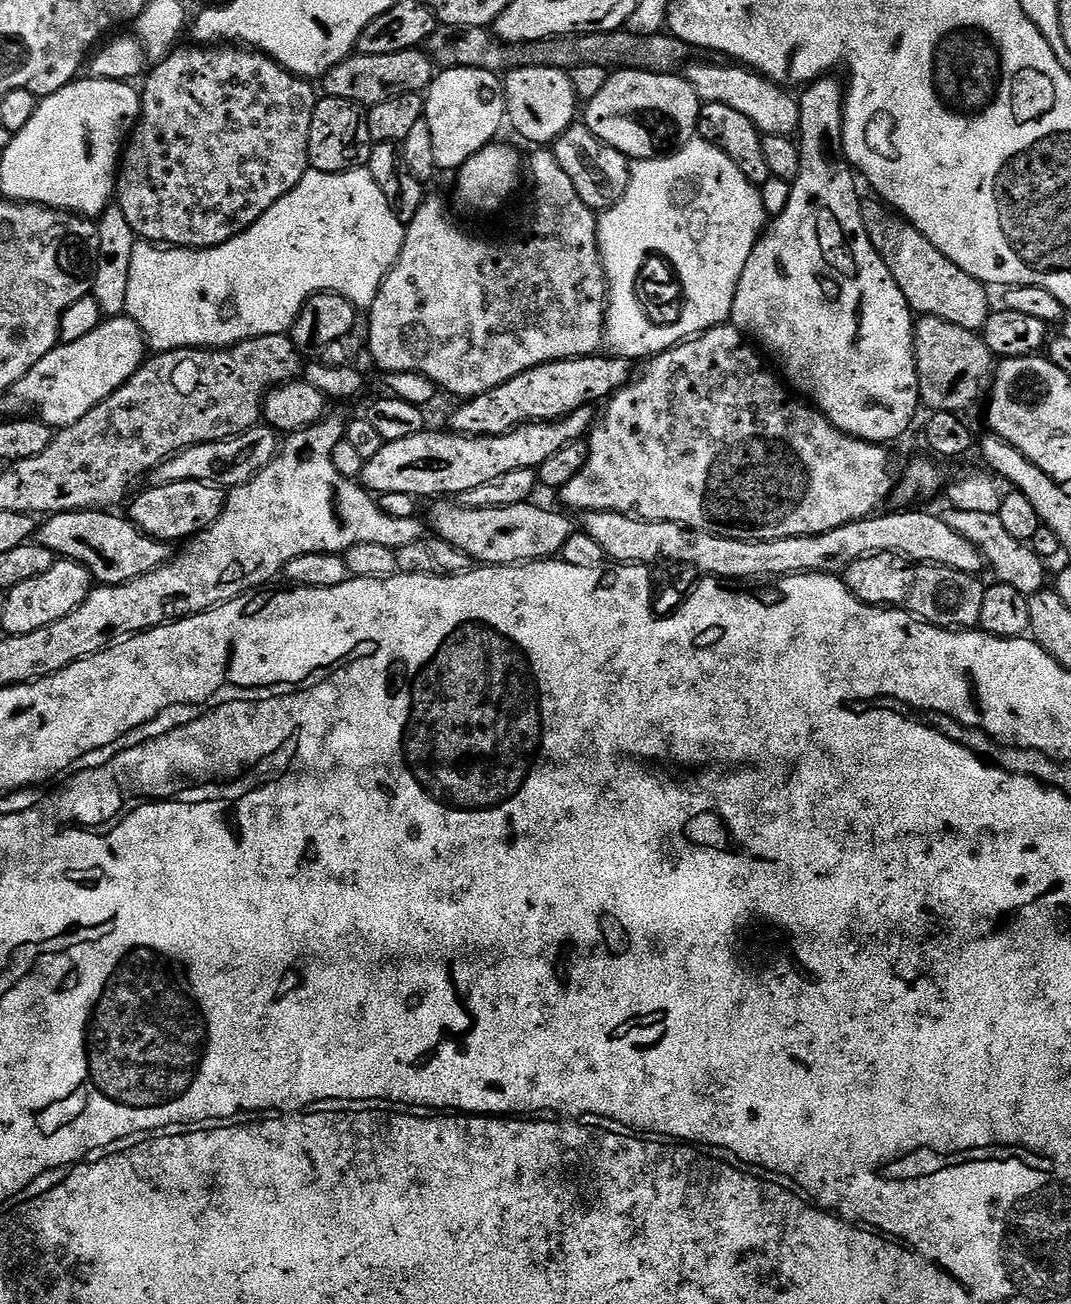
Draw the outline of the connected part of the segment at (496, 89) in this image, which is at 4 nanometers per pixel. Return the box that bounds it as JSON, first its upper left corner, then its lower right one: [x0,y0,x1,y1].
[424,68,506,170]

